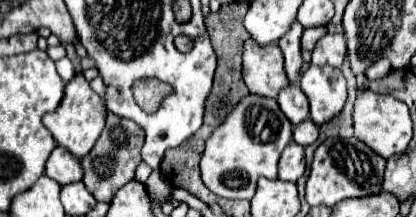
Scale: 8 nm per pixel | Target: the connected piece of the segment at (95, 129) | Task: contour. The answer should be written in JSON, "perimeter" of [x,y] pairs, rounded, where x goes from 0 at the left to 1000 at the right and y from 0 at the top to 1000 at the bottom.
{"perimeter":[[[180,346],[180,364],[156,401],[156,447],[147,484],[137,493],[137,512],[103,539],[103,576],[123,604],[127,641],[147,677],[166,687],[180,724],[195,733],[219,696],[252,585],[252,484],[243,475],[243,447],[214,401],[214,373],[200,346]]]}

